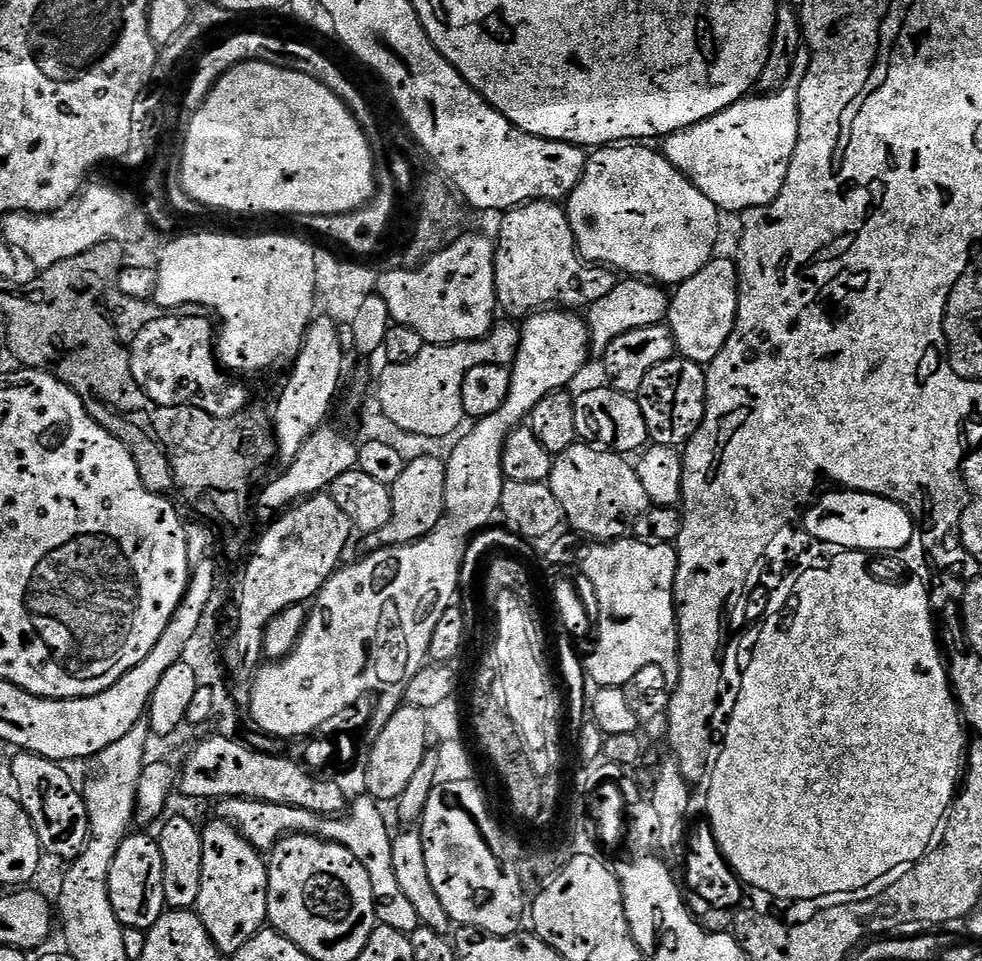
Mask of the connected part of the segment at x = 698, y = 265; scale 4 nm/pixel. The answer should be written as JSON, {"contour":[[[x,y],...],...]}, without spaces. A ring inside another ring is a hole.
{"contour":[[[625,142],[619,146],[605,146],[595,149],[587,157],[584,173],[578,182],[578,186],[566,201],[566,211],[568,213],[568,221],[570,222],[570,230],[576,239],[576,250],[585,261],[591,262],[596,266],[607,266],[628,278],[643,278],[661,286],[675,286],[686,282],[686,278],[694,278],[694,274],[698,274],[698,270],[702,270],[702,266],[709,264],[717,255],[716,243],[720,240],[720,219],[722,219],[722,213],[719,208],[714,206],[714,202],[710,202],[710,198],[706,198],[706,194],[702,194],[702,190],[695,188],[692,185],[692,181],[687,176],[681,174],[664,157],[663,151],[656,149],[655,152],[652,148],[655,147],[645,146],[640,142]]]}

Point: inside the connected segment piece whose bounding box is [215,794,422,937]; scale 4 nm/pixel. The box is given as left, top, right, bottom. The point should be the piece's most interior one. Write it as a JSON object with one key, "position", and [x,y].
{"position":[362,830]}

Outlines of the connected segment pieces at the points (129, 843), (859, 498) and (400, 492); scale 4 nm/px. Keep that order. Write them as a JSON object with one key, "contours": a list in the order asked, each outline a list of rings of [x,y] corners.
{"contours":[[[[130,834],[118,846],[118,854],[114,854],[114,863],[110,866],[110,878],[108,879],[110,890],[110,906],[114,906],[114,914],[118,922],[125,928],[153,928],[160,921],[166,911],[164,903],[164,891],[162,890],[162,850],[155,839],[148,836],[136,836]]],[[[847,490],[832,491],[836,492],[826,493],[820,501],[817,499],[804,512],[804,528],[810,535],[834,546],[851,545],[852,549],[859,551],[863,548],[897,548],[903,553],[907,549],[907,544],[912,540],[913,513],[907,512],[902,505],[894,503],[893,500],[874,494]]],[[[423,456],[405,463],[401,477],[391,486],[392,513],[381,532],[375,533],[374,540],[380,546],[412,544],[421,540],[444,519],[446,498],[446,464],[439,456]]]]}

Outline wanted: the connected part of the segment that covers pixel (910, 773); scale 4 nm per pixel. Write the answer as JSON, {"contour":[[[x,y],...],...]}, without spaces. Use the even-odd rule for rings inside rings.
{"contour":[[[860,552],[857,556],[840,556],[840,560],[833,562],[832,568],[800,578],[795,586],[795,596],[792,596],[792,605],[776,606],[772,621],[758,622],[756,618],[756,624],[750,628],[748,636],[750,640],[744,644],[744,674],[748,677],[744,681],[743,695],[736,707],[727,747],[715,753],[706,780],[706,820],[712,827],[713,838],[721,854],[743,883],[768,888],[777,896],[821,896],[879,883],[900,868],[902,862],[912,860],[924,851],[940,813],[948,804],[960,751],[966,747],[966,728],[938,643],[929,585],[924,585],[920,576],[904,577],[904,574],[879,569],[874,562],[864,560]]]}

